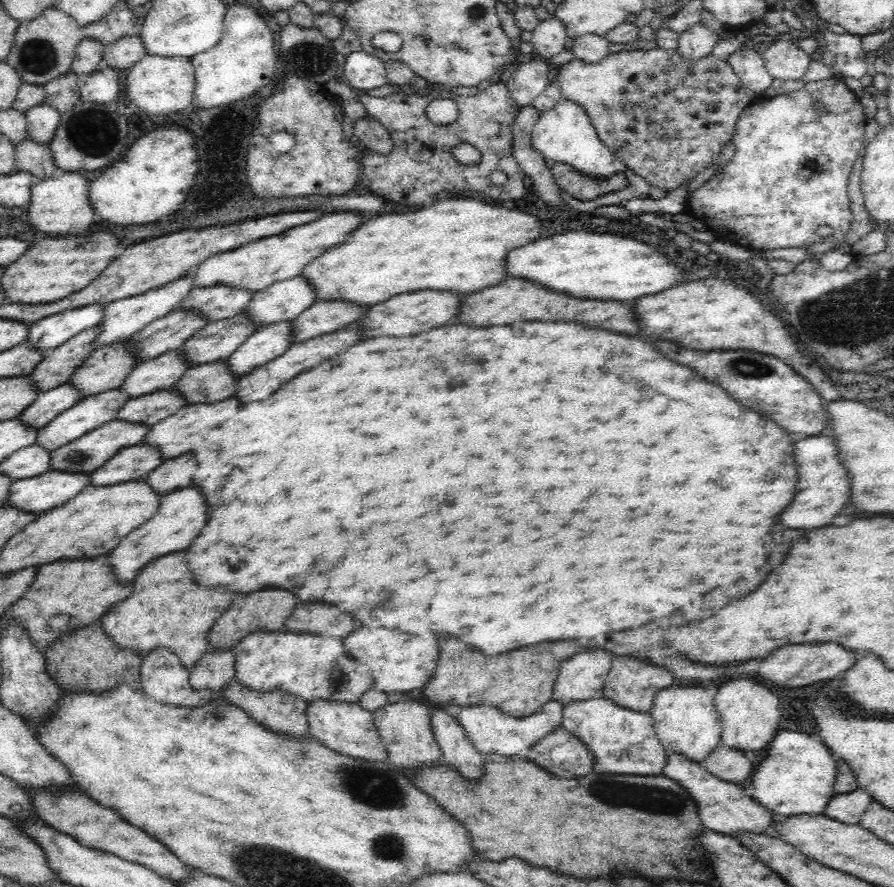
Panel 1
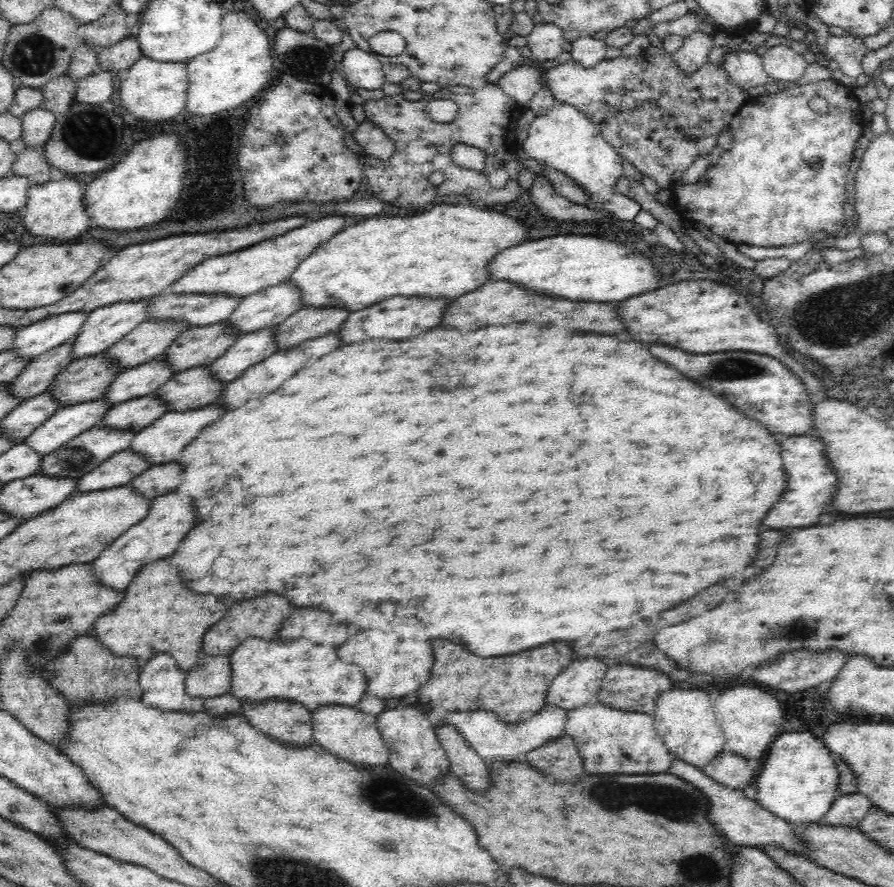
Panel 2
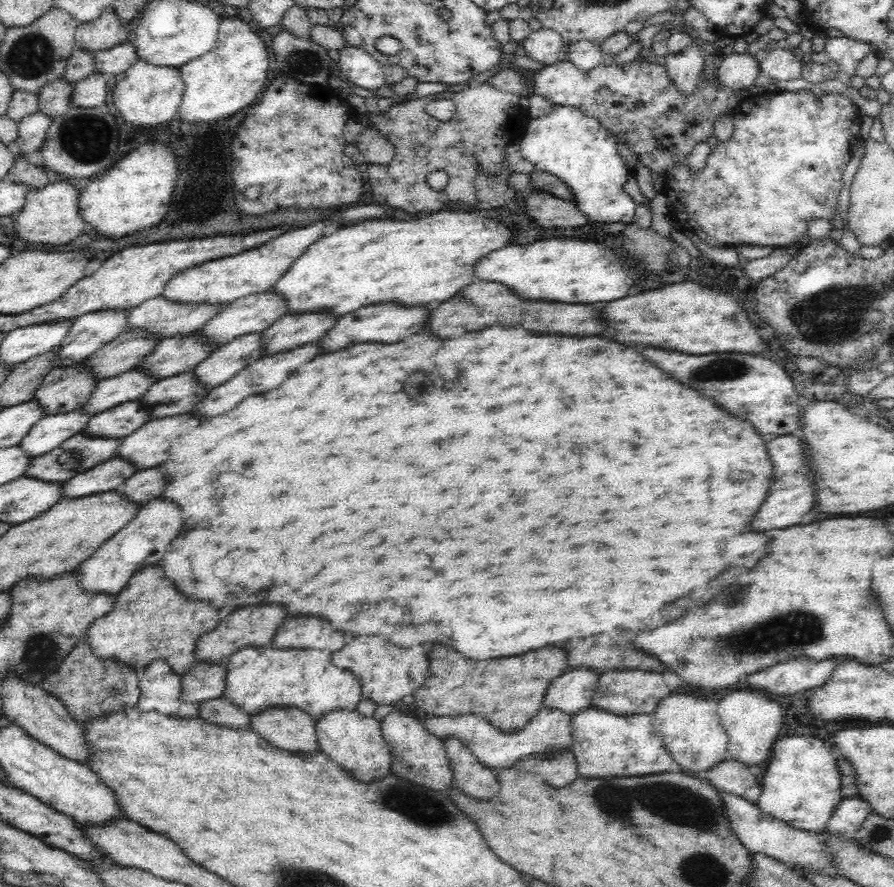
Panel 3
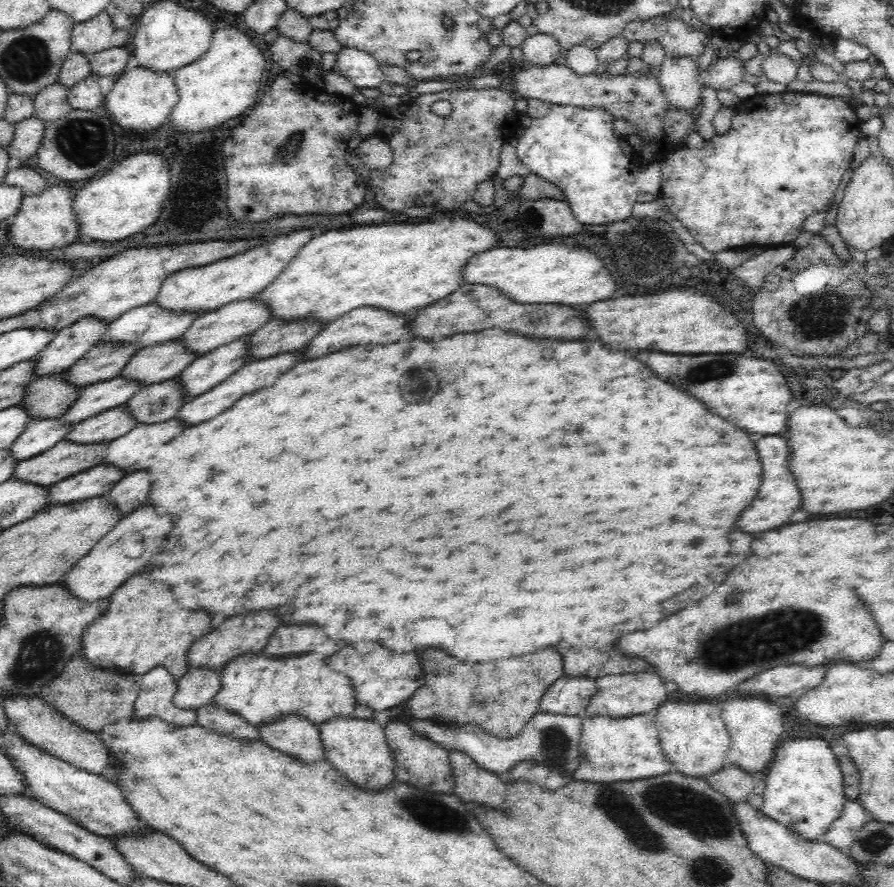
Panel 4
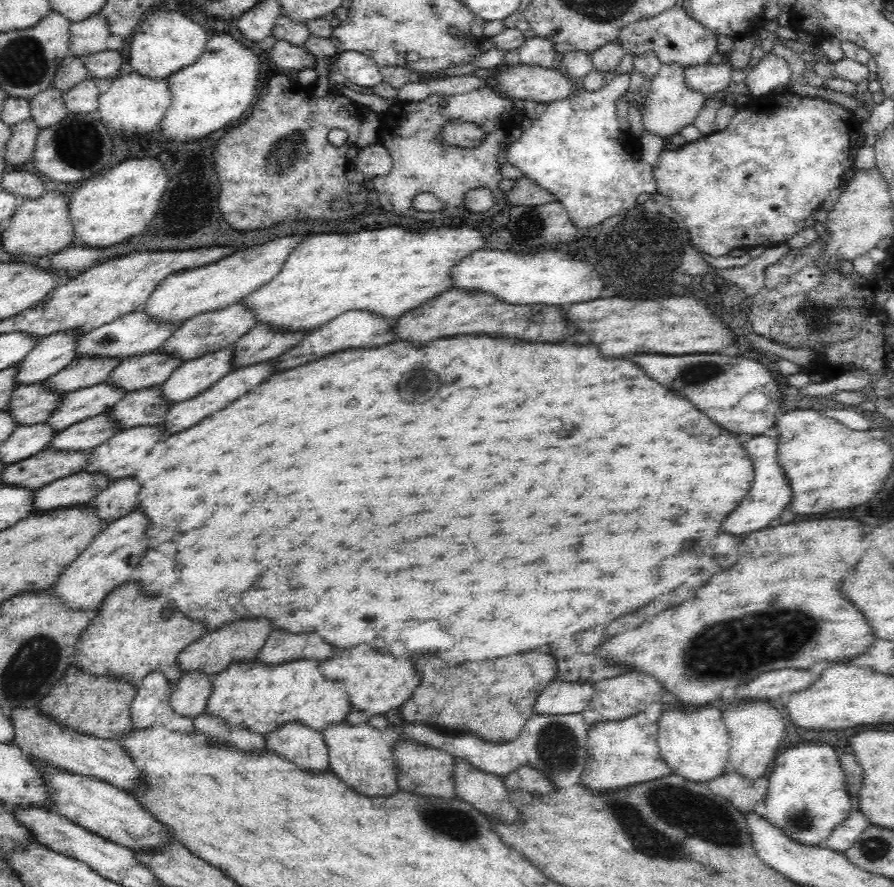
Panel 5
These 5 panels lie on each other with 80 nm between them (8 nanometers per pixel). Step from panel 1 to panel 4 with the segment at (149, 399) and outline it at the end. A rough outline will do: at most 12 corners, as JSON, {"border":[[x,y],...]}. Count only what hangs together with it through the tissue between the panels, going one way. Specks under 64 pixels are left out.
{"border":[[127,404],[76,423],[65,440],[110,442],[139,422]]}

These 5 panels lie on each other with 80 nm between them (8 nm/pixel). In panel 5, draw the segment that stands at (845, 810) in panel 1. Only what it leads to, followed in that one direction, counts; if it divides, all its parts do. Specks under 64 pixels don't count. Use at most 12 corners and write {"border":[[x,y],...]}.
{"border":[[854,804],[823,844],[845,853],[868,826]]}

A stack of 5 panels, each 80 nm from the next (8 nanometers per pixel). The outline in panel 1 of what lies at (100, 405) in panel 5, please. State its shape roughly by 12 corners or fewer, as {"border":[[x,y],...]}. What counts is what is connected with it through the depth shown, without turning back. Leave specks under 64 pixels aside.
{"border":[[176,348],[140,363],[120,387],[132,399],[171,388],[195,366]]}

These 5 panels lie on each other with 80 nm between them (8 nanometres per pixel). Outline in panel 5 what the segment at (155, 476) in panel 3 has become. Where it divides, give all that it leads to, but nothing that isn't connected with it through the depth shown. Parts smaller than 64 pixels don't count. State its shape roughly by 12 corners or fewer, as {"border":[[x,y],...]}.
{"border":[[115,479],[92,500],[103,520],[136,508],[140,482]]}

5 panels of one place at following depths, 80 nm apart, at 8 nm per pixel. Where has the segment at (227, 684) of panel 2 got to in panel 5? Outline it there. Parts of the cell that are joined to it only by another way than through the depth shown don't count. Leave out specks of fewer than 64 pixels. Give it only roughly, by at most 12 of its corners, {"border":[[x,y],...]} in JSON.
{"border":[[186,671],[174,684],[176,714],[205,712],[212,676]]}

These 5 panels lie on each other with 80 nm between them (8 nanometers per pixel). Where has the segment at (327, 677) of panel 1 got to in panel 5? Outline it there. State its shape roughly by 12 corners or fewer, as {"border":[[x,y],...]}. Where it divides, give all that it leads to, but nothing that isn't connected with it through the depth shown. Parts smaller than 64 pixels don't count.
{"border":[[236,660],[205,712],[262,735],[353,708],[318,660]]}

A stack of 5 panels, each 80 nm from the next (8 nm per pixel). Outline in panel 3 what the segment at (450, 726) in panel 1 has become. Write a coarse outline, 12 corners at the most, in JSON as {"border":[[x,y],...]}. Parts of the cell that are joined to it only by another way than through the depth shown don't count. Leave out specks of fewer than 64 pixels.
{"border":[[455,736],[441,739],[452,785],[472,798],[498,790],[495,770]]}

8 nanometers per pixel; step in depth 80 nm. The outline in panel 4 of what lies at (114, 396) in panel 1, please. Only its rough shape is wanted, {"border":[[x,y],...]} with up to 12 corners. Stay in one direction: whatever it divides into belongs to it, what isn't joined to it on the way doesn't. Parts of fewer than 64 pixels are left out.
{"border":[[32,420],[8,449],[28,460],[56,446],[74,425]]}

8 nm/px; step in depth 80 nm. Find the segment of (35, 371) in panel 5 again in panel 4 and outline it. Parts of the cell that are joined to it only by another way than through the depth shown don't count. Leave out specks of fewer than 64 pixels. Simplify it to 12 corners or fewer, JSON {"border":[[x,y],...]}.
{"border":[[84,316],[37,354],[35,374],[72,368],[112,321]]}

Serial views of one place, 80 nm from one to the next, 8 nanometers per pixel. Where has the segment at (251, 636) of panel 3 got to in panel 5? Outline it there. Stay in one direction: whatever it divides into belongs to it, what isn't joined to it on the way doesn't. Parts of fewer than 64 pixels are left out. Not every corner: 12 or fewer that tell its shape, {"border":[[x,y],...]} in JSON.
{"border":[[266,618],[230,622],[187,646],[185,673],[214,676],[256,659],[272,626]]}

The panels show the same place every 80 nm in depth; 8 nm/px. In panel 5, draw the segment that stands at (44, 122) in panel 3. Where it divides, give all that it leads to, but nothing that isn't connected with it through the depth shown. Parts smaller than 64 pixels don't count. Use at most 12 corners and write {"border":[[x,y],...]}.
{"border":[[31,118],[11,126],[8,165],[33,158],[41,128]]}

